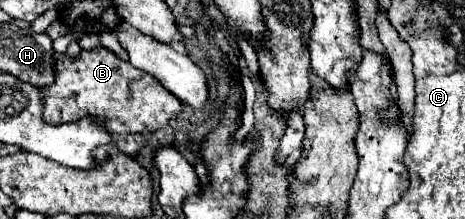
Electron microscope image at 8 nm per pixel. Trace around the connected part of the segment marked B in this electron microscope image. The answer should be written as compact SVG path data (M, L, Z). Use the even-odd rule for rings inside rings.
M107 48L83 50L75 60L67 60L57 54L55 84L43 90L43 120L49 124L77 122L85 116L99 116L105 120L111 134L151 134L169 124L169 120L181 114L183 104L177 96L165 90L151 74L137 70L129 62L119 60Z

